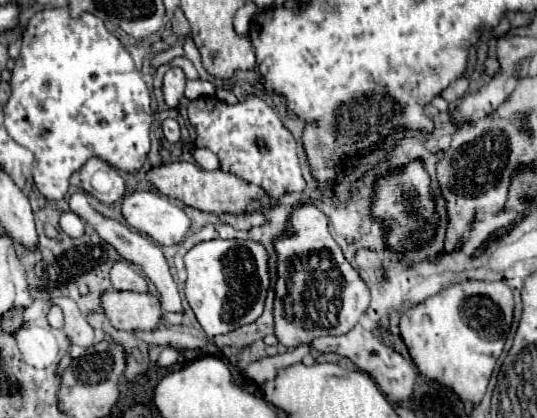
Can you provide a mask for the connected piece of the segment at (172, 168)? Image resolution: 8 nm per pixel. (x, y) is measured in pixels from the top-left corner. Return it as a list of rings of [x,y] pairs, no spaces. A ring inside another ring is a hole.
[[[185,161],[155,167],[147,173],[147,179],[163,195],[179,199],[185,205],[195,207],[199,211],[207,211],[207,213],[215,213],[215,215],[223,215],[223,213],[239,215],[245,211],[261,211],[261,207],[265,207],[267,197],[269,197],[261,187],[243,183],[243,179],[239,179],[237,175],[231,175],[225,171],[203,171],[201,167],[197,167],[193,163],[185,163]]]

